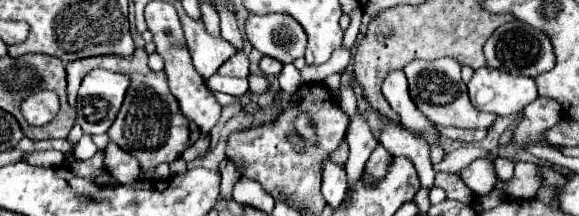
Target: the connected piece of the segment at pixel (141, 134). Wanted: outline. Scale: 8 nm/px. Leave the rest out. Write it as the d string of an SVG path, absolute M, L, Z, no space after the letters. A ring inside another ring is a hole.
M135 48L131 58L121 56L91 56L81 58L67 64L67 94L69 102L75 104L75 96L83 76L95 68L104 68L121 74L127 74L131 80L131 102L123 104L119 110L119 146L135 156L141 162L141 168L155 168L163 162L173 162L183 154L185 148L191 146L191 128L189 122L179 116L177 100L171 96L167 86L165 72L153 72L147 66L147 52L143 48Z

